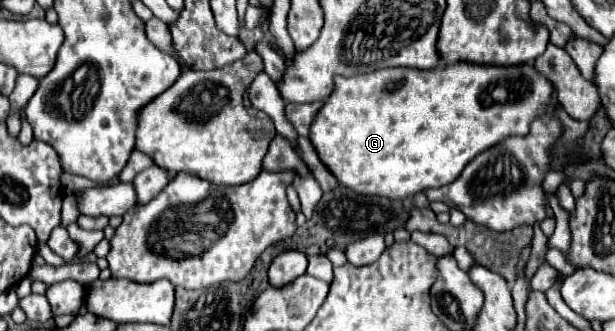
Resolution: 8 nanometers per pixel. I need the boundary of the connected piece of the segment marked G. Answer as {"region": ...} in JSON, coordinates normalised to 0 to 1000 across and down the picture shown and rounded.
{"region":[[[732,193],[709,199],[696,218],[624,205],[569,236],[546,230],[540,284],[527,302],[504,381],[504,429],[553,562],[592,592],[657,604],[696,568],[732,556],[771,471],[787,459],[787,447],[826,417],[836,399],[839,369],[868,375],[885,350],[891,302],[901,284],[898,260],[888,248],[891,242],[885,242],[885,230],[878,236],[862,193],[839,205]]]}

